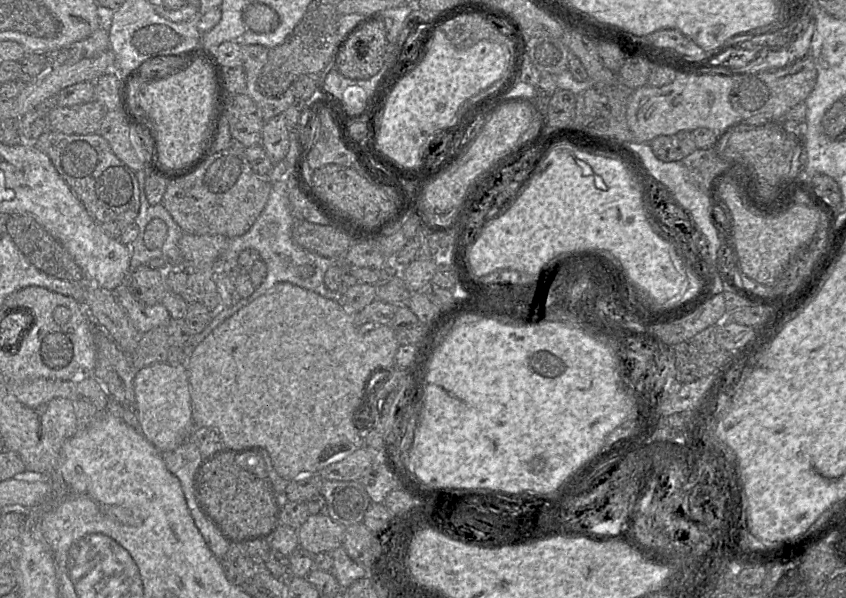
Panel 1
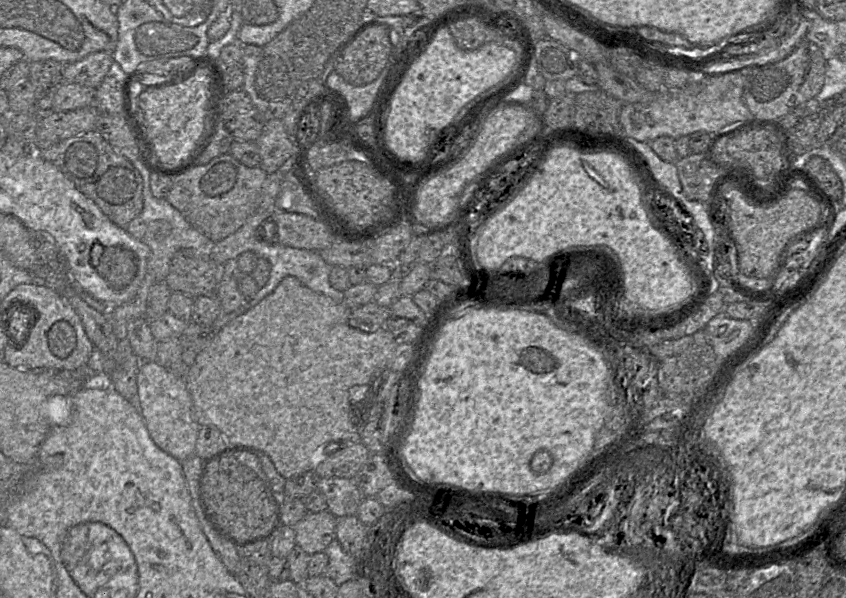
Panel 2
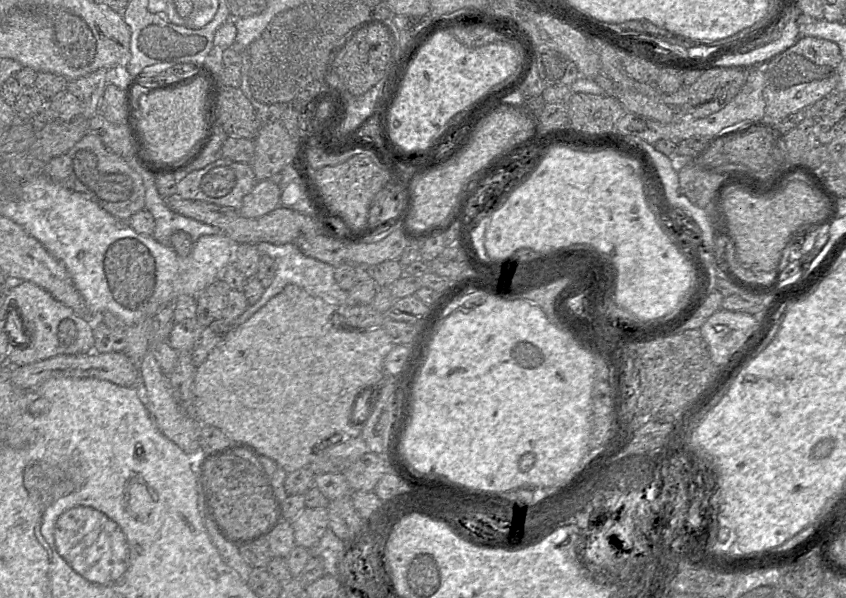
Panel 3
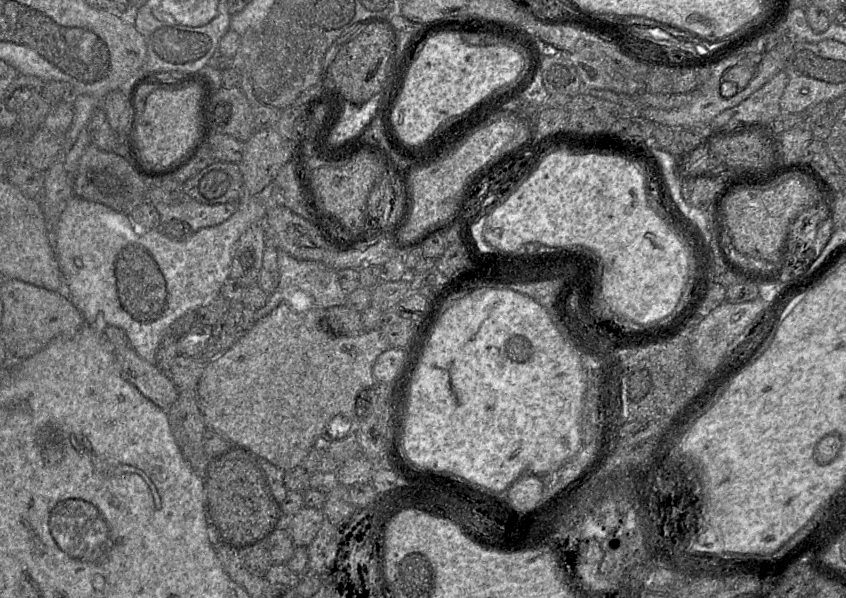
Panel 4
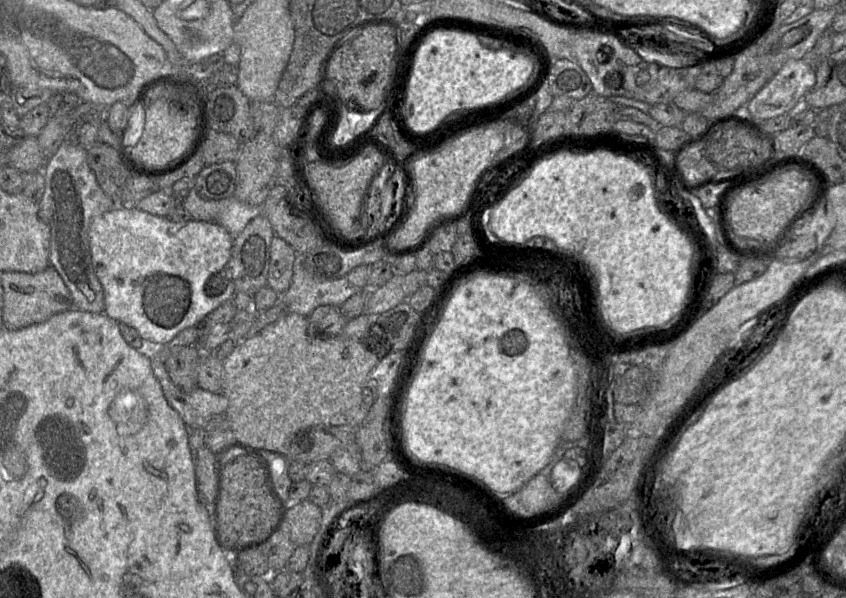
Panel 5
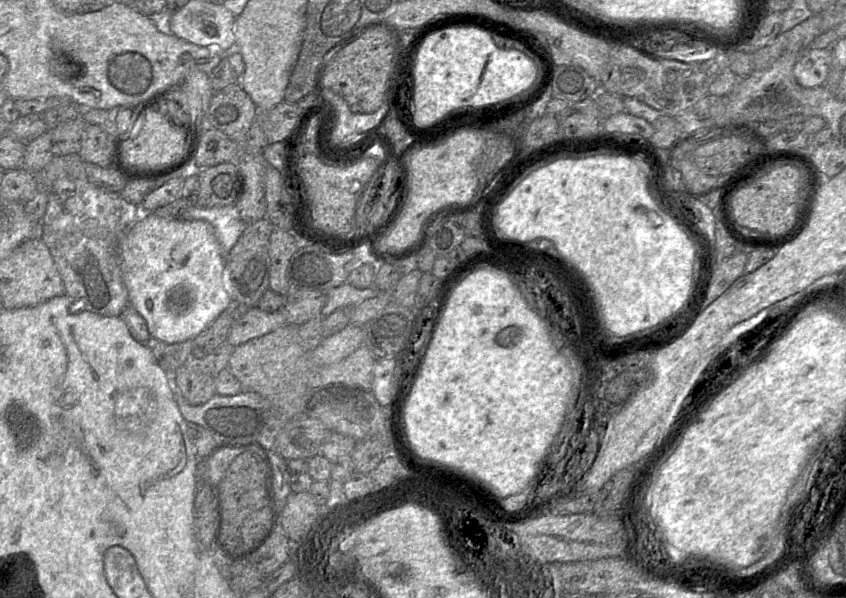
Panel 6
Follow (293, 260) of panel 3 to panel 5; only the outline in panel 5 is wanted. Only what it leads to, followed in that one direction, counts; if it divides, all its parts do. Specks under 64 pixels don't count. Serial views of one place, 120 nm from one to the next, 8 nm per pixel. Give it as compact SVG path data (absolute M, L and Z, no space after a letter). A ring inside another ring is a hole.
M298 260L293 269L291 285L285 293L280 294L280 301L288 312L309 317L320 306L341 306L361 290L365 289L355 288L347 276L338 279L315 277Z

